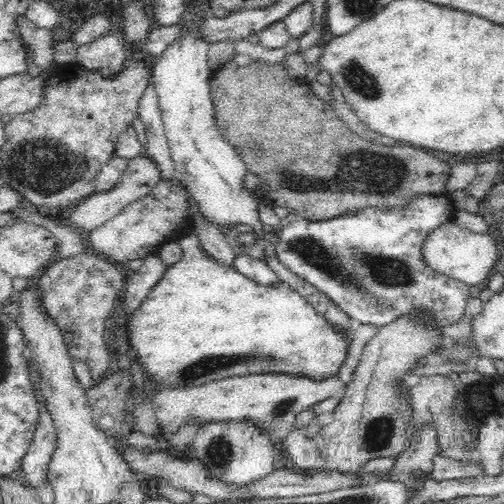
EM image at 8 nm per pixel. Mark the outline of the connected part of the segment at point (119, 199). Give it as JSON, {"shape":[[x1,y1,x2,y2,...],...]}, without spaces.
{"shape":[[145,154,135,157,128,162,124,175,115,188,100,193,94,192,72,206,73,210,68,222,72,222,71,226,78,228,84,234,96,230,118,212,122,212,131,202,146,197,160,182,160,169,152,162,152,159]]}

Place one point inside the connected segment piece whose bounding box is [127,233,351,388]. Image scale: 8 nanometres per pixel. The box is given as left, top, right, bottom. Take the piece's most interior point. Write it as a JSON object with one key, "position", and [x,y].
{"position":[203,321]}

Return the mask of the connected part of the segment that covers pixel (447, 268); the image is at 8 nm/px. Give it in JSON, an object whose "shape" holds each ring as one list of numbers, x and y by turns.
{"shape":[[454,222,441,224,435,231,427,234,422,257,434,272,469,284,475,291,486,284,489,276,495,272,494,266,499,259,491,231,484,234,474,233,461,229]]}

